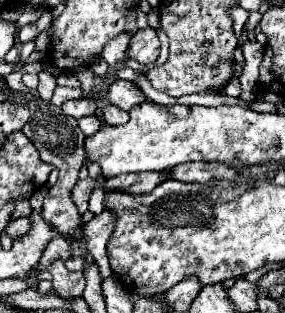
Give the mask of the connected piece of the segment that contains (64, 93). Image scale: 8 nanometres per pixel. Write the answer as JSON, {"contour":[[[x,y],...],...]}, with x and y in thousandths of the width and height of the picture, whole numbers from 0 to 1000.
{"contour":[[[196,275],[196,288],[189,288],[189,326],[225,326],[225,319],[239,319],[239,313],[281,313],[288,307],[288,288],[281,281],[225,281],[225,275]]]}

